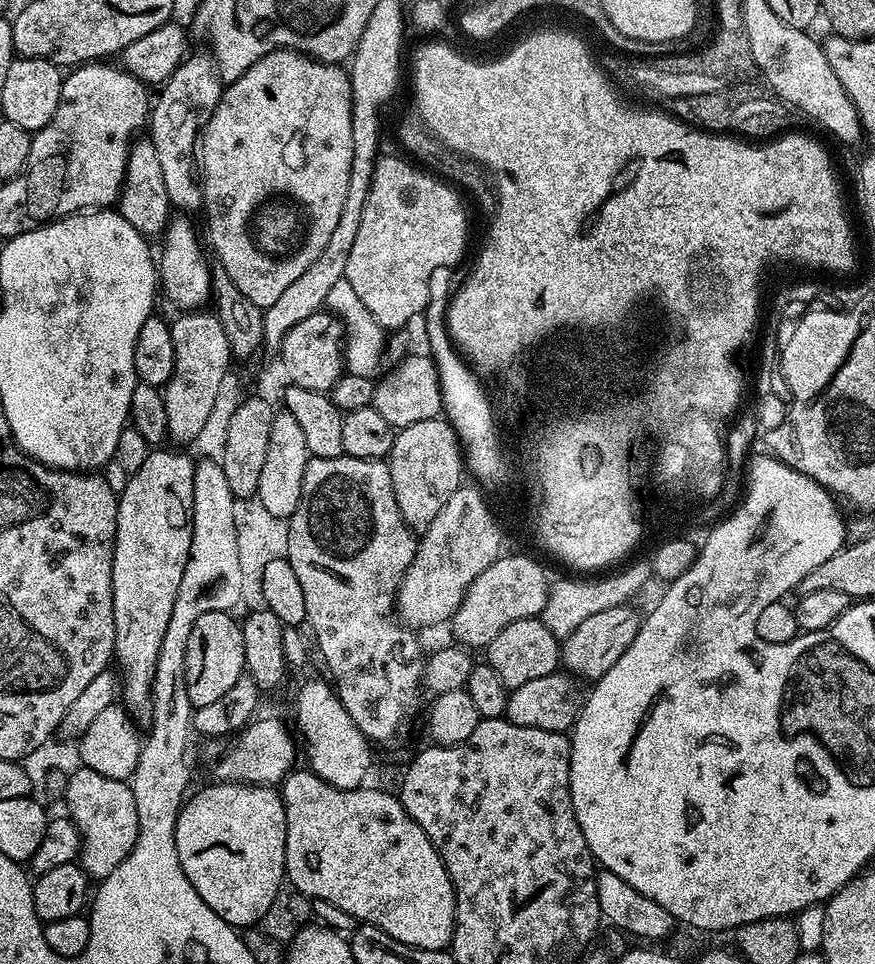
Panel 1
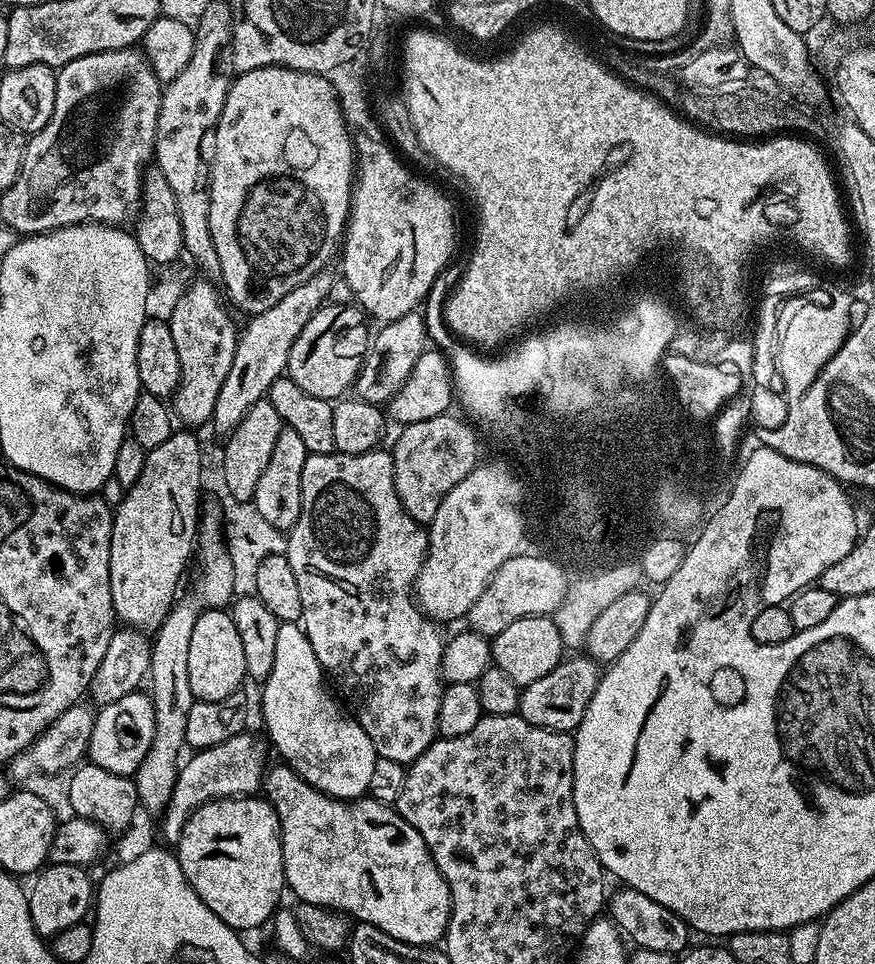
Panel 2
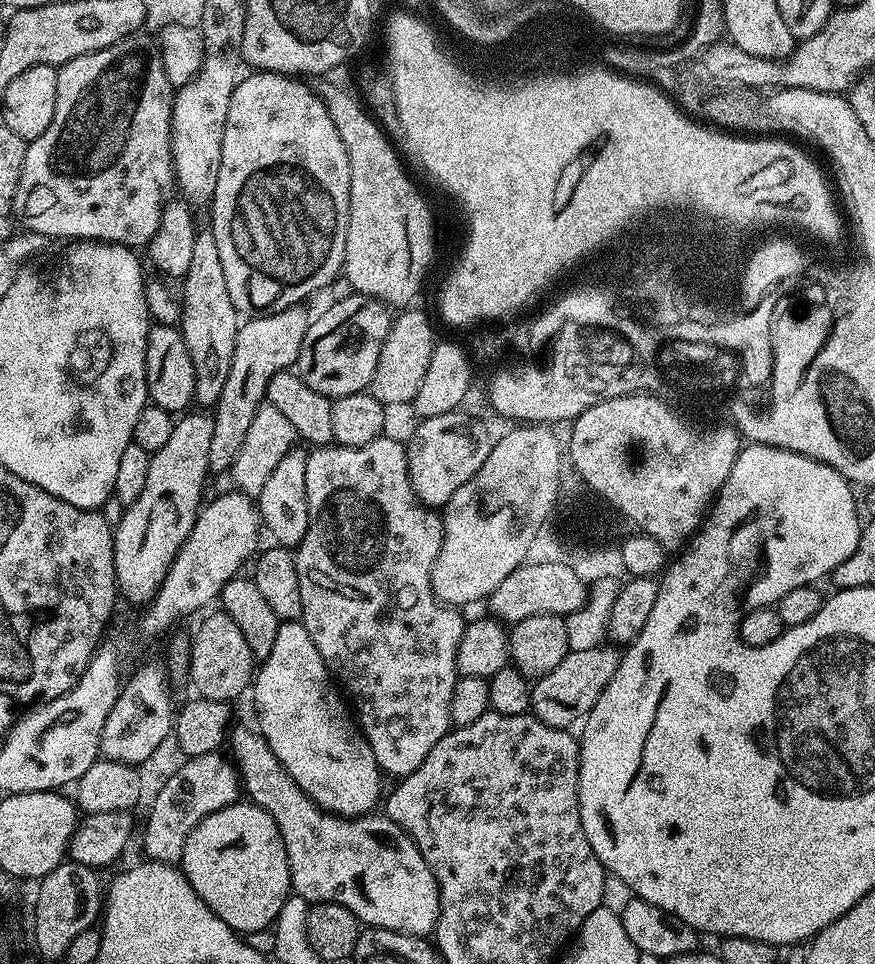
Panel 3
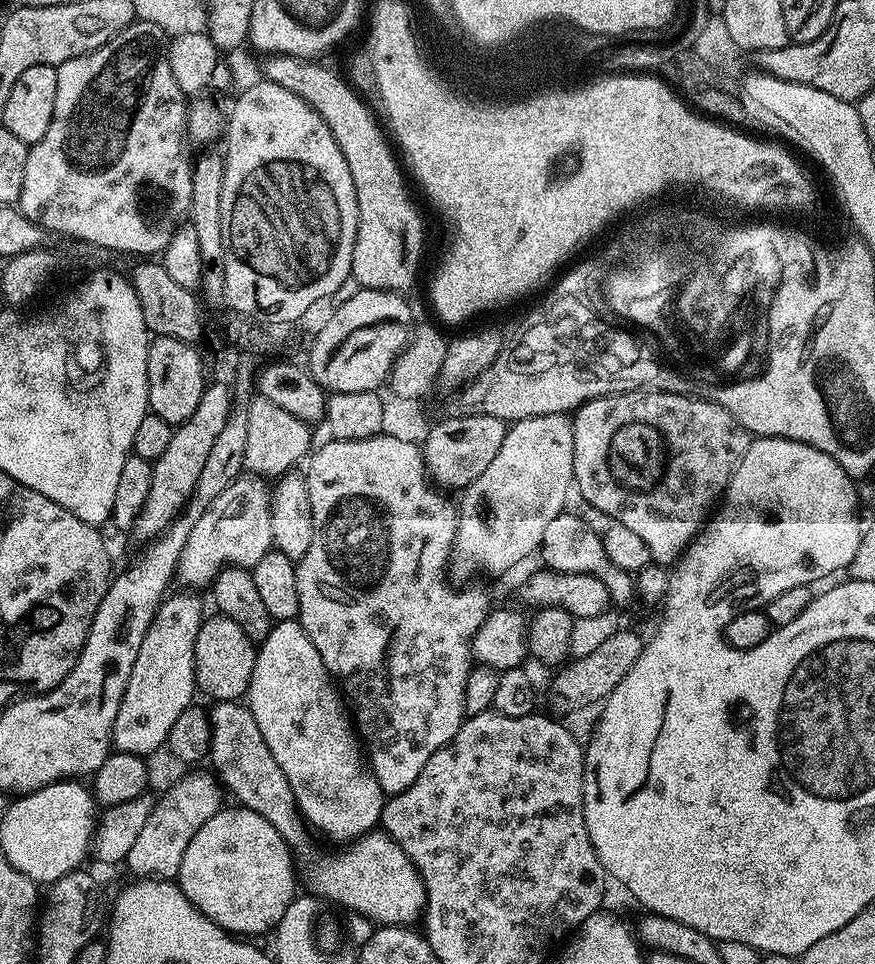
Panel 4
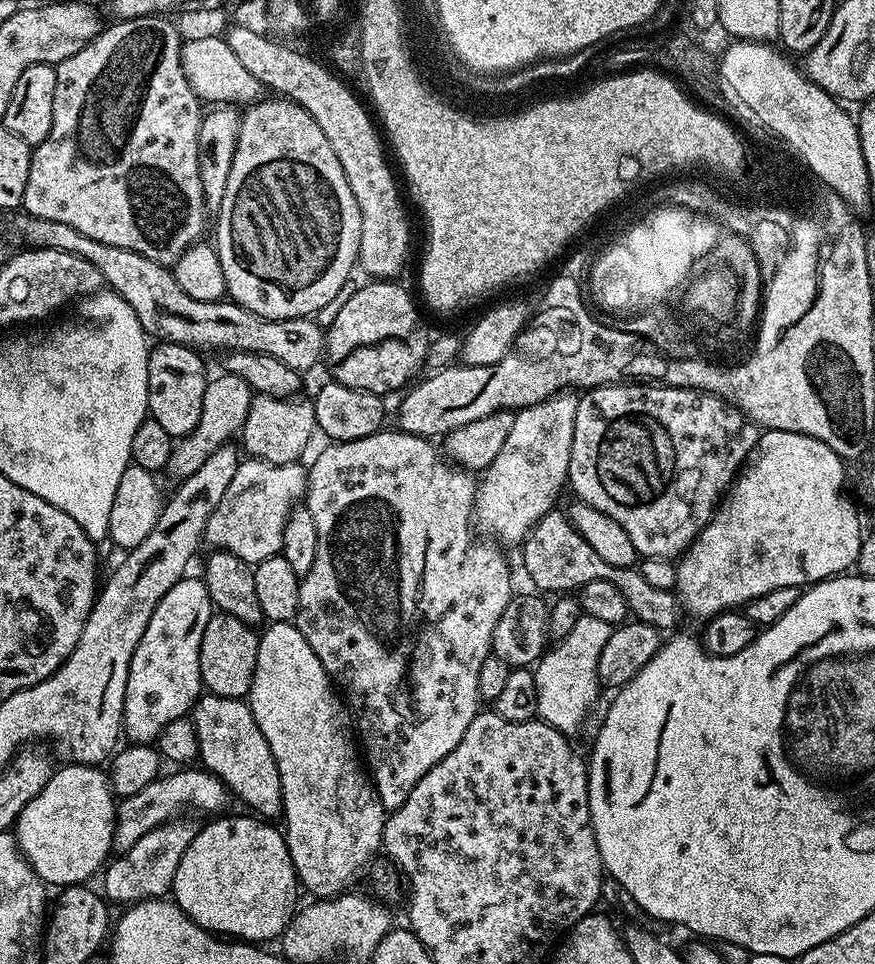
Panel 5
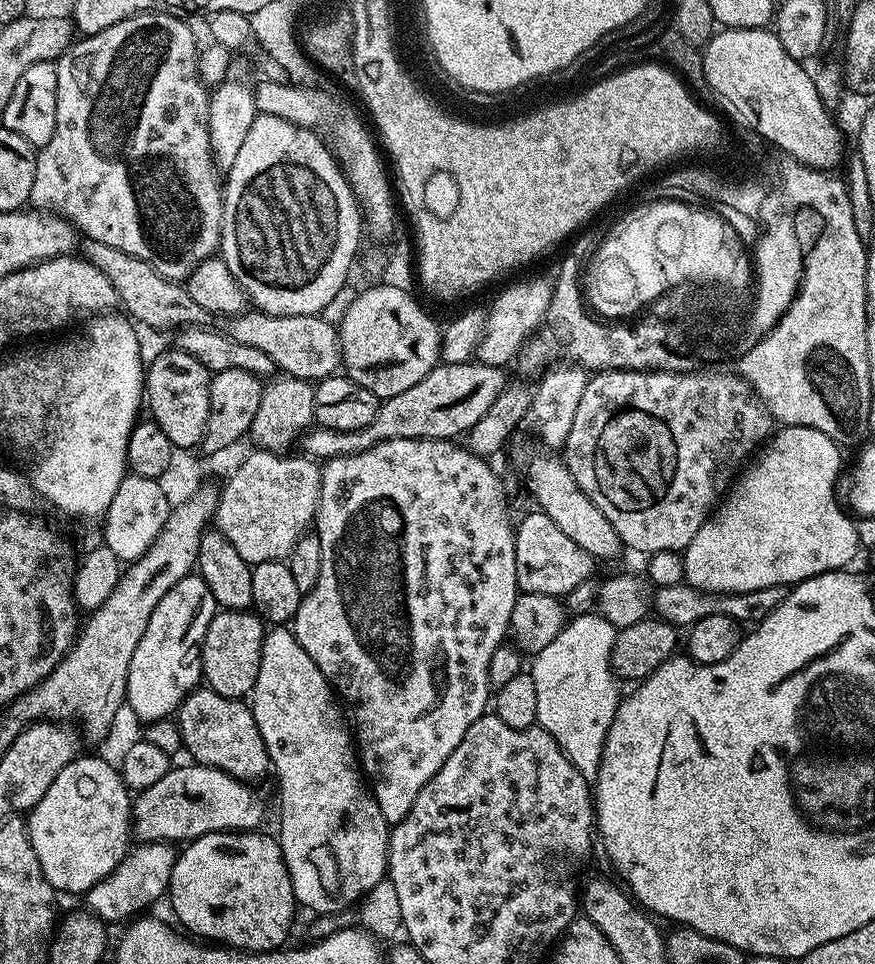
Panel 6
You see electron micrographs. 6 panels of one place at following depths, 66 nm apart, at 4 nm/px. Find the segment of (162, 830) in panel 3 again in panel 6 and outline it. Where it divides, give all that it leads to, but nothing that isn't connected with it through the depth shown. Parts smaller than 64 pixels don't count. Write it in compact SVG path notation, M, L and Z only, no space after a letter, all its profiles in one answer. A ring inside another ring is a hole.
M140 842L129 851L122 862L102 882L83 893L82 900L85 900L87 911L93 916L105 922L111 920L131 921L139 917L143 908L148 908L159 896L163 897L168 891L170 874L174 870L174 862L178 855L177 849L171 843L161 842L149 844ZM137 847L137 848L136 848Z

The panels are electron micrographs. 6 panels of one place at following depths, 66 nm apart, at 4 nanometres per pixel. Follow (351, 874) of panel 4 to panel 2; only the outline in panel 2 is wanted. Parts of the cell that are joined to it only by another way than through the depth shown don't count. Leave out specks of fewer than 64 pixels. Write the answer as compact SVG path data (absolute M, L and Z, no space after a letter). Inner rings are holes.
M276 762L276 765L274 764L265 771L262 792L268 803L275 808L278 814L282 858L284 859L284 883L287 891L289 893L293 892L297 896L295 898L297 901L335 908L347 914L353 921L359 922L361 920L362 923L368 924L367 927L369 929L377 928L386 934L390 934L390 938L398 938L407 944L419 944L421 946L439 945L443 941L444 932L448 929L448 923L450 922L452 899L450 898L450 890L448 889L446 878L442 878L442 874L438 870L438 866L434 862L426 842L422 842L422 834L418 834L418 830L414 830L414 826L410 826L410 822L406 822L406 818L402 818L396 813L396 809L391 803L379 804L376 800L368 800L369 798L336 800L333 796L322 794L314 786L310 786L310 782L302 779L287 764L283 762Z

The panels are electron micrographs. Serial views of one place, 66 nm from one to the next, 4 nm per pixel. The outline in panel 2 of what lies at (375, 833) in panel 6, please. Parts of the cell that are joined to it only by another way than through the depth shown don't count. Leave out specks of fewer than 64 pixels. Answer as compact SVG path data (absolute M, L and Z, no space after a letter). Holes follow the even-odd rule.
M281 623L278 638L274 642L274 666L270 666L270 674L262 681L261 688L264 689L260 692L260 712L264 715L264 728L269 736L267 739L275 755L277 752L280 755L277 757L283 763L322 794L333 796L336 800L359 800L367 793L364 791L376 776L378 757L374 742L370 742L370 734L362 730L351 711L335 695L332 697L328 693L324 680L326 673L320 667L314 646L310 646L310 638L306 638L303 627L299 623Z

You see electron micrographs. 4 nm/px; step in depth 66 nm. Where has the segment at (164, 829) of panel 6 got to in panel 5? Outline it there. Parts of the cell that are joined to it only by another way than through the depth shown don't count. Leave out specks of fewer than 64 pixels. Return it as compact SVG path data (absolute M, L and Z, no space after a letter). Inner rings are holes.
M188 766L183 770L172 770L169 776L161 774L154 782L142 786L142 790L138 790L138 794L125 796L117 803L116 829L112 839L113 849L120 854L126 853L130 850L130 846L134 846L134 842L138 842L138 838L142 838L142 834L150 834L150 830L162 826L168 820L183 817L185 813L223 813L227 809L224 807L227 806L228 800L230 801L230 793L224 787L224 783L207 770Z

